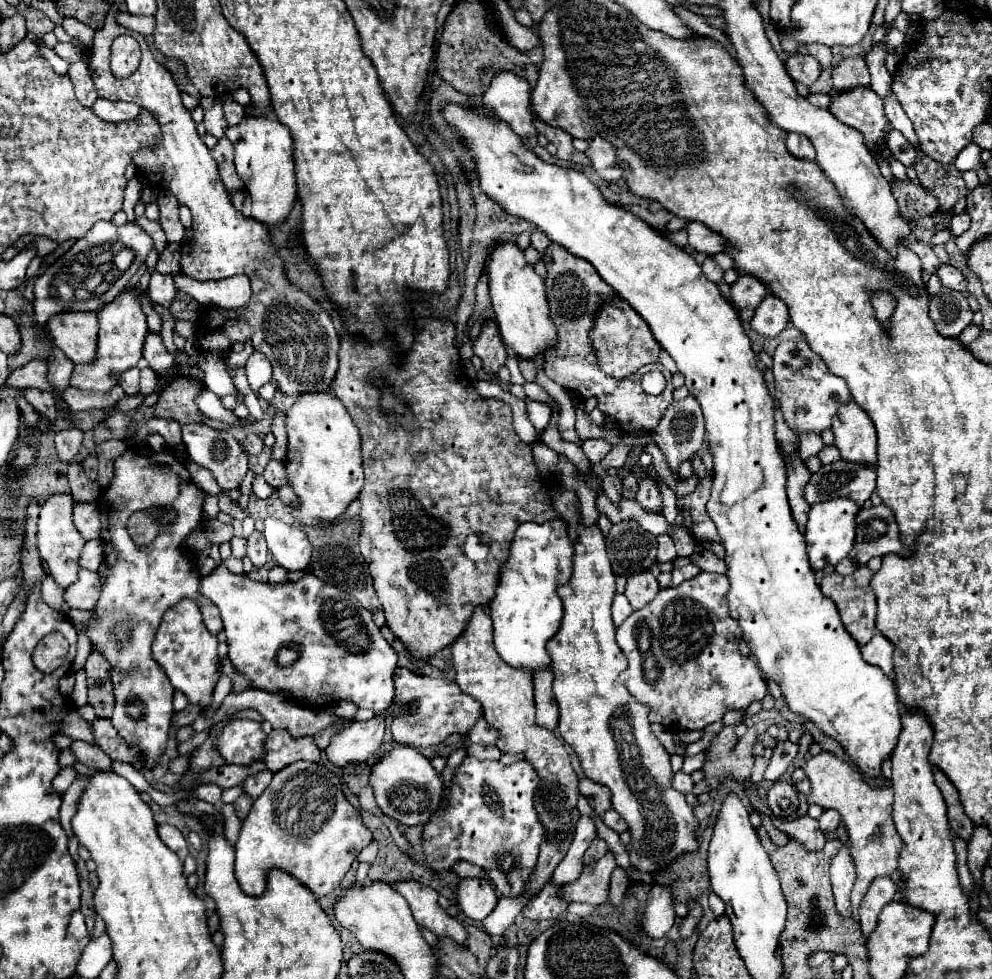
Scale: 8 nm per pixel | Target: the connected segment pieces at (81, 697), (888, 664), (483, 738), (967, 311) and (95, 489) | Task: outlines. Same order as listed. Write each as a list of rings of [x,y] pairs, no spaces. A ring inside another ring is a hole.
[[[75,672],[75,690],[71,694],[73,702],[77,706],[85,706],[87,704],[87,684],[85,684],[85,672]]]
[[[875,634],[871,642],[861,646],[861,654],[867,664],[879,666],[887,676],[893,676],[893,644],[885,636]]]
[[[483,716],[477,720],[477,724],[467,734],[471,742],[479,742],[479,744],[495,744],[497,736],[499,732],[495,732],[495,728],[491,728]]]
[[[949,292],[945,296],[933,296],[931,298],[931,304],[929,304],[929,318],[935,322],[935,328],[941,336],[945,338],[957,338],[969,324],[971,324],[971,318],[973,318],[973,312],[967,304],[967,298],[959,292]]]
[[[69,464],[69,486],[71,486],[71,494],[77,502],[95,502],[99,496],[99,486],[93,486],[93,482],[85,476],[83,466],[77,464]]]

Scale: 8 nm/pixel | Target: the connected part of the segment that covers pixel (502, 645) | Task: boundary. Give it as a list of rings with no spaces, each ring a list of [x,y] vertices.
[[[561,520],[547,524],[525,522],[517,528],[509,560],[501,568],[501,580],[489,616],[495,630],[495,648],[499,656],[523,672],[537,672],[551,666],[547,642],[557,634],[563,620],[563,604],[557,588],[571,578],[573,542]]]

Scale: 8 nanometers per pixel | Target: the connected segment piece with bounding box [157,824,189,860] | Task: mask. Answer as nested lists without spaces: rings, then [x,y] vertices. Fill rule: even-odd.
[[[163,824],[157,828],[159,830],[159,838],[181,858],[185,860],[185,856],[189,854],[189,846],[187,846],[187,840],[183,838],[183,834],[175,828],[175,826],[169,826],[169,824]]]

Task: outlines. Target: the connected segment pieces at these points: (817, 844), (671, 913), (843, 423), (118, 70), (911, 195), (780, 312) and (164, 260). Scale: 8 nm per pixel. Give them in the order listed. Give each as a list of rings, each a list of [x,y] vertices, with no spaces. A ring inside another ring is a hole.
[[[809,816],[783,821],[774,818],[772,822],[776,828],[779,828],[781,832],[785,832],[789,838],[793,838],[793,840],[801,842],[803,846],[807,846],[807,850],[819,850],[827,842],[825,834],[819,830],[819,822],[809,818]]]
[[[653,886],[647,898],[645,912],[641,916],[641,926],[647,936],[663,938],[675,924],[675,910],[671,906],[671,892],[665,886]]]
[[[853,400],[843,404],[833,418],[835,446],[843,460],[873,466],[877,456],[877,434],[871,418]]]
[[[119,36],[113,42],[111,50],[111,70],[119,78],[131,76],[141,60],[141,50],[139,44],[131,36]]]
[[[895,180],[891,188],[899,204],[901,216],[909,222],[915,222],[923,216],[933,216],[937,212],[937,200],[931,194],[927,194],[927,190],[923,190],[921,184],[917,184],[917,180]]]
[[[767,294],[755,310],[751,328],[759,332],[763,338],[775,338],[787,326],[787,322],[789,322],[787,304],[775,294]]]
[[[167,244],[163,254],[159,254],[159,262],[155,270],[161,274],[171,274],[171,276],[179,274],[179,258],[181,258],[179,248],[181,248],[179,244]]]

